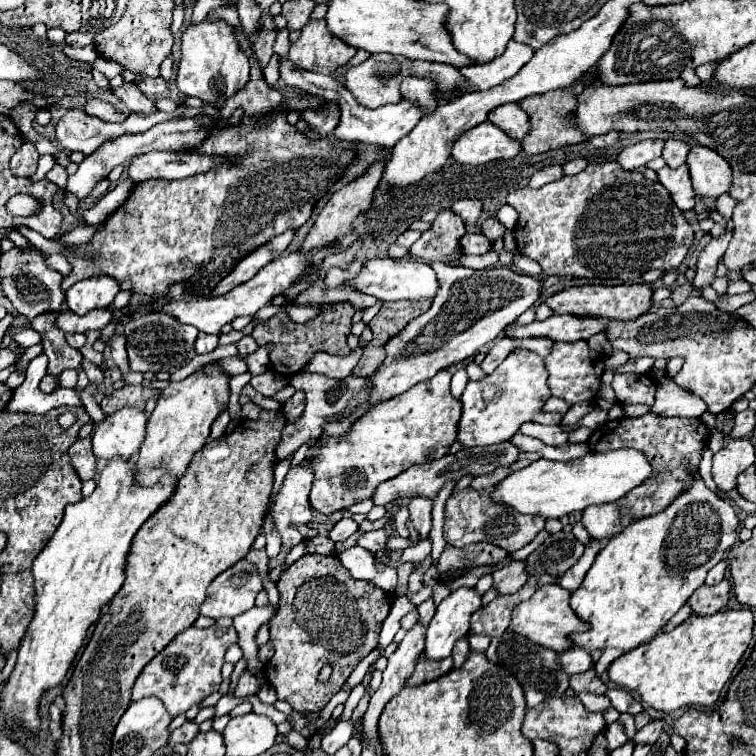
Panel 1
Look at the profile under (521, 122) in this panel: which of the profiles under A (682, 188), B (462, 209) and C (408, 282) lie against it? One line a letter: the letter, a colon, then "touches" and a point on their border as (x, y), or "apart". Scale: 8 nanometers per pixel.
A: apart
B: apart
C: apart

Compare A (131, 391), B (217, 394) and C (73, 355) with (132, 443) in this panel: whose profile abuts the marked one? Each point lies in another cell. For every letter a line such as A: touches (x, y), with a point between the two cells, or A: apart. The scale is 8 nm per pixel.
A: touches (125, 406)
B: touches (144, 437)
C: apart

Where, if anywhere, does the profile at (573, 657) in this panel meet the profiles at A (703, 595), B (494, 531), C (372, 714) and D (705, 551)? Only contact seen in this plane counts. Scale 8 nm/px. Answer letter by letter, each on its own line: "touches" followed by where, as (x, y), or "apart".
A: apart
B: apart
C: apart
D: touches (581, 648)

